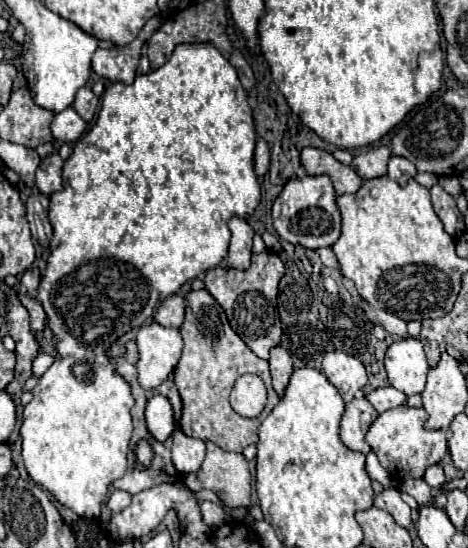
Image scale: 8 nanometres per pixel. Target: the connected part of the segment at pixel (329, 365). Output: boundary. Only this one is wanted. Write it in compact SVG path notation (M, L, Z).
M329 352L323 358L323 372L327 380L339 390L345 402L351 402L355 394L367 384L367 372L365 366L345 354L345 352Z

